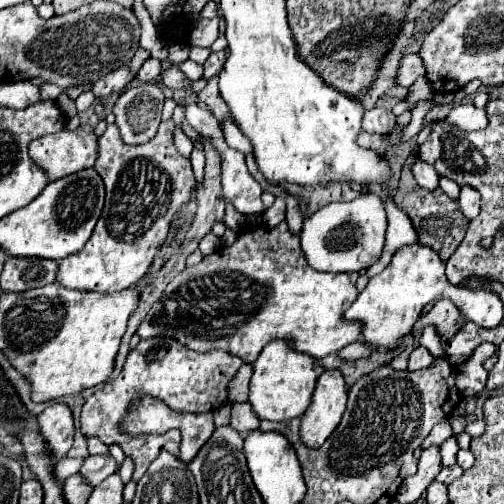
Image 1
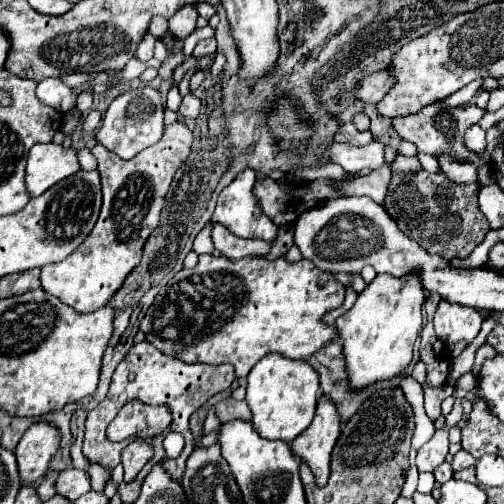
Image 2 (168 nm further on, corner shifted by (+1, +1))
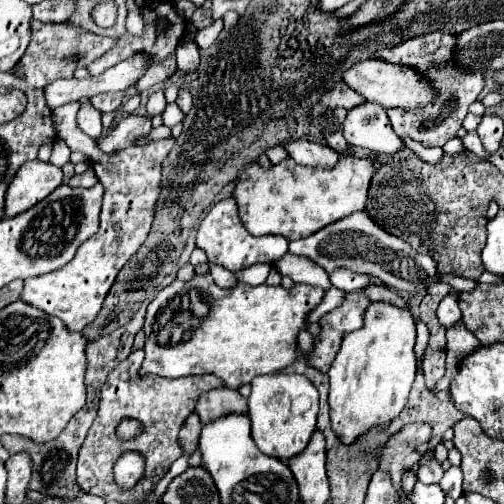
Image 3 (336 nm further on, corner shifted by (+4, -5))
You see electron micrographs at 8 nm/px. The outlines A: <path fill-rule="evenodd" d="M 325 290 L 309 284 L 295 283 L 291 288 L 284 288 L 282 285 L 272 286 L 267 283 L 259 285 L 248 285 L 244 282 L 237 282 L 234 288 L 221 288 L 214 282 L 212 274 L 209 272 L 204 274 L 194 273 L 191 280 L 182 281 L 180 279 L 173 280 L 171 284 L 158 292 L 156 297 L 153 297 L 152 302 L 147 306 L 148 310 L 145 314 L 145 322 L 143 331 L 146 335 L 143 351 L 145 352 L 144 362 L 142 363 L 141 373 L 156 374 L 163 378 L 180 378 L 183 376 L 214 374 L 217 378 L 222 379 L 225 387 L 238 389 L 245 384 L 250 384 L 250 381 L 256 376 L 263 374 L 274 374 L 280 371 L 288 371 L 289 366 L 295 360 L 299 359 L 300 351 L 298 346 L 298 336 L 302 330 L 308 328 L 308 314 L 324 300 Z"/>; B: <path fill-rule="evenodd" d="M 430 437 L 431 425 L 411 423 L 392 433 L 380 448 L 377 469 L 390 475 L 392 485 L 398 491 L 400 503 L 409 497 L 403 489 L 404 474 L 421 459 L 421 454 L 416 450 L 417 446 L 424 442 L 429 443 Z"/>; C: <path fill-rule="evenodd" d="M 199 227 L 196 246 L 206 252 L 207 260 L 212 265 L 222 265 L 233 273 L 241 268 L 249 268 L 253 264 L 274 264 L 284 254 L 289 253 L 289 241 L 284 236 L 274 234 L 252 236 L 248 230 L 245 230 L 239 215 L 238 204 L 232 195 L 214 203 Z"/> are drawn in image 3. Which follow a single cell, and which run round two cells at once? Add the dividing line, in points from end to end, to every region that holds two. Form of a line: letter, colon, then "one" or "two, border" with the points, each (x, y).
A: one
B: one
C: one

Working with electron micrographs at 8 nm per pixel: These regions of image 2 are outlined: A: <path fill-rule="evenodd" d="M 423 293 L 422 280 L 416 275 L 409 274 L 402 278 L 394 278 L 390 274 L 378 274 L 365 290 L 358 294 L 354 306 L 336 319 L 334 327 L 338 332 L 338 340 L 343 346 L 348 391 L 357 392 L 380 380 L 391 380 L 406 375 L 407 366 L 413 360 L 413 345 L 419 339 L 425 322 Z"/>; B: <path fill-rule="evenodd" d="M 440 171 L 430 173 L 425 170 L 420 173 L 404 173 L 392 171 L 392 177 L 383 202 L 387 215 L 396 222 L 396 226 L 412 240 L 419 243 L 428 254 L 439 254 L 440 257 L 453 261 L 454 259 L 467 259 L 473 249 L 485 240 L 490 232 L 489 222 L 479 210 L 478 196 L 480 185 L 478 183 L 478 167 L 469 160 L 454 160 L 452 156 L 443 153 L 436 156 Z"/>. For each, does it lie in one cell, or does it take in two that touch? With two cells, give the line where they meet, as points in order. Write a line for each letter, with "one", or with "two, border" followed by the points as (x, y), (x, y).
A: one
B: two, border (440, 171), (458, 183), (477, 183)

